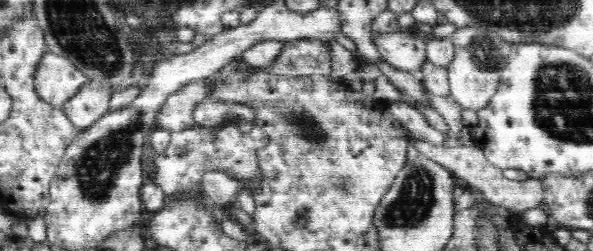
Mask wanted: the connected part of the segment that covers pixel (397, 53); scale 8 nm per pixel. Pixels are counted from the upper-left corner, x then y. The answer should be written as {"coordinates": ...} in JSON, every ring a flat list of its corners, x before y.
{"coordinates":[[413,32,372,33,371,39,380,56,393,68,419,75,426,62,426,43]]}

